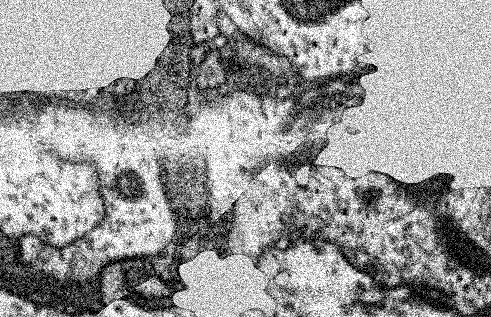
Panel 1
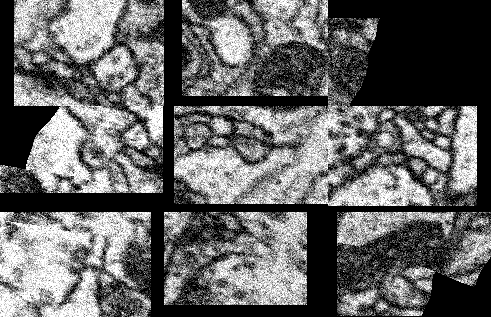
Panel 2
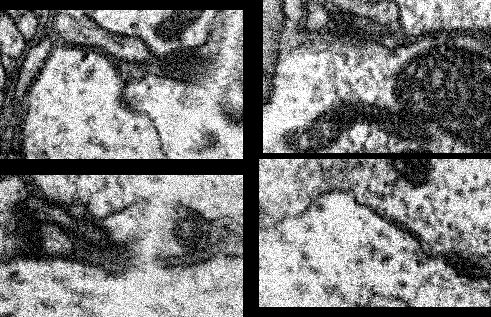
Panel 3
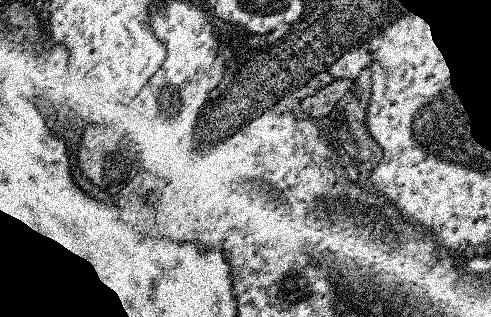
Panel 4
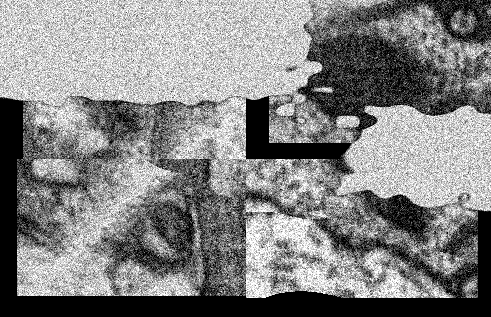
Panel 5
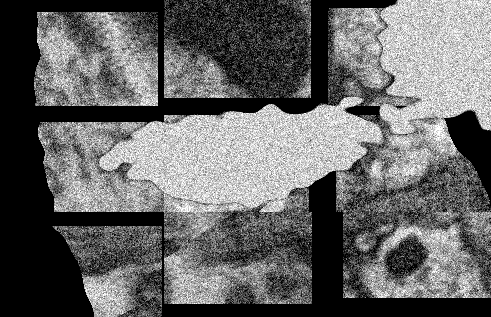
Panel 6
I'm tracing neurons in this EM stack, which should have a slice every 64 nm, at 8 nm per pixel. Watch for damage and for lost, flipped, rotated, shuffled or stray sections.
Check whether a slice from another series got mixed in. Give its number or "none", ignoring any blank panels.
2

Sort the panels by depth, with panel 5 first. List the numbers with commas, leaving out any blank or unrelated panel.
5, 6, 1, 4, 3

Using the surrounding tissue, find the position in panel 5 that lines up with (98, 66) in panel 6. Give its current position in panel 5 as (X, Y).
(370, 255)

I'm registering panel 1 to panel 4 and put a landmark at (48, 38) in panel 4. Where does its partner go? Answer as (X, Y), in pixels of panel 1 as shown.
(11, 241)

